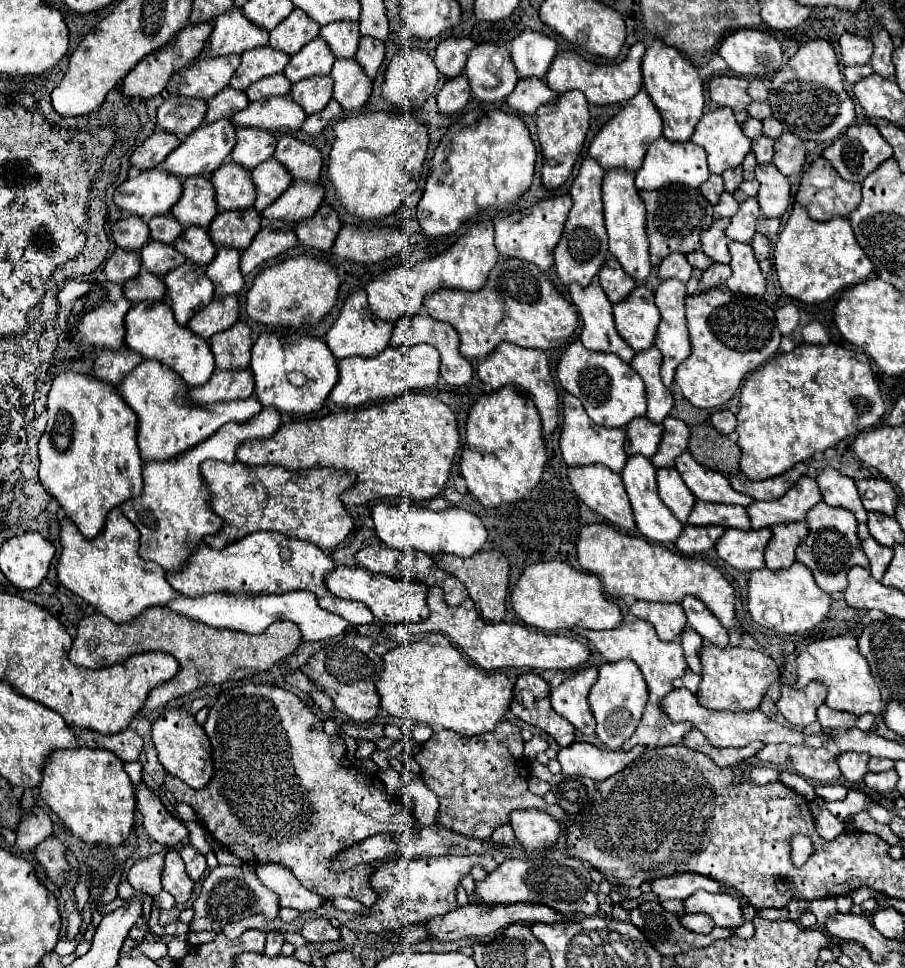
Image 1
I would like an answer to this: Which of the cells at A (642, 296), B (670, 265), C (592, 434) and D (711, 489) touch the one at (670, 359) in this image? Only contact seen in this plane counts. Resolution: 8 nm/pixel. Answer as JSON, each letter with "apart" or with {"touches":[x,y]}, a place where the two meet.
{"A":{"touches":[659,315]},"B":{"touches":[674,277]},"C":"apart","D":"apart"}

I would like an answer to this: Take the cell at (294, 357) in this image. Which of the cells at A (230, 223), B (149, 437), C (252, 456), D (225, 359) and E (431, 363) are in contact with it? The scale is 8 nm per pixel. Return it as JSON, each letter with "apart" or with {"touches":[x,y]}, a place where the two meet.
{"A":"apart","B":{"touches":[258,400]},"C":{"touches":[303,417]},"D":{"touches":[250,354]},"E":{"touches":[335,382]}}

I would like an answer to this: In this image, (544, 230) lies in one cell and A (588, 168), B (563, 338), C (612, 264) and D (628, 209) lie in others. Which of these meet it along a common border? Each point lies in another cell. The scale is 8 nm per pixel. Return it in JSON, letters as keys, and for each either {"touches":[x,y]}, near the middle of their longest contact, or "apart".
{"A":{"touches":[562,231]},"B":{"touches":[525,261]},"C":"apart","D":"apart"}

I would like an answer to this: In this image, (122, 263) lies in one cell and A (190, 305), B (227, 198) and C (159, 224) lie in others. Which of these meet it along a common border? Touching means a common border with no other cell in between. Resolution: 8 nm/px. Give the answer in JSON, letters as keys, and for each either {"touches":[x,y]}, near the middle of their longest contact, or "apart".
{"A":"apart","B":"apart","C":"apart"}

